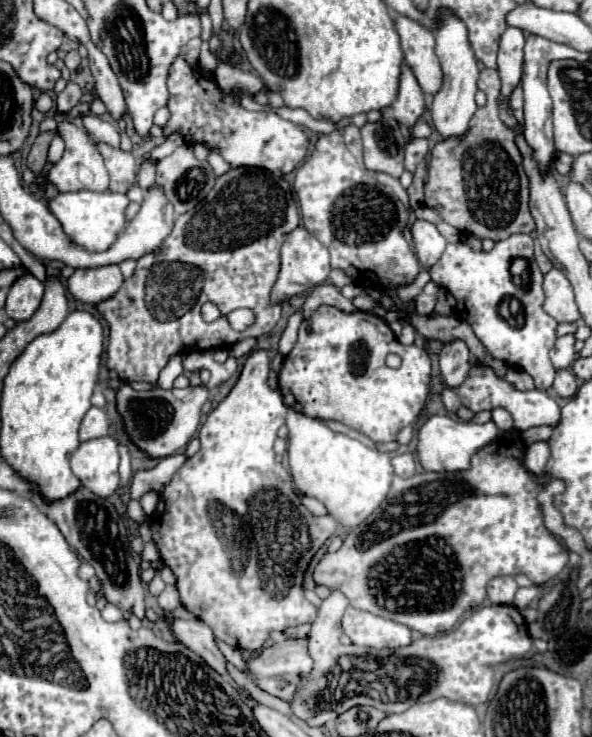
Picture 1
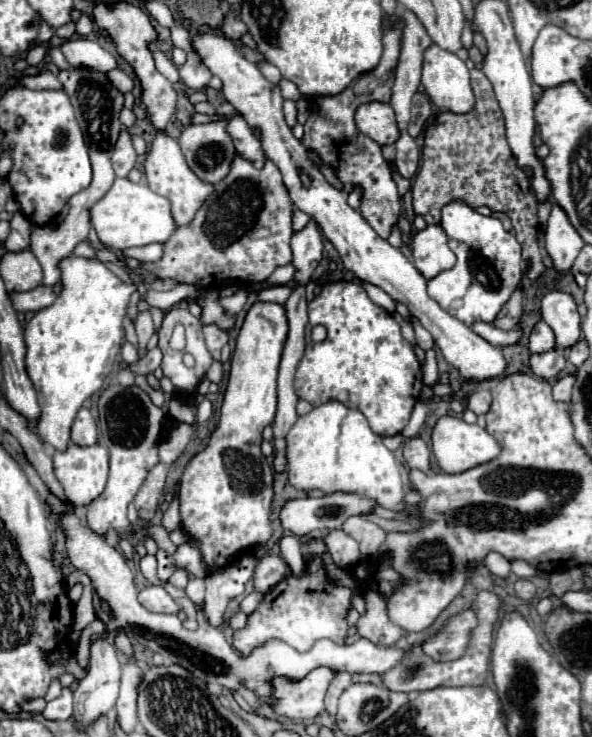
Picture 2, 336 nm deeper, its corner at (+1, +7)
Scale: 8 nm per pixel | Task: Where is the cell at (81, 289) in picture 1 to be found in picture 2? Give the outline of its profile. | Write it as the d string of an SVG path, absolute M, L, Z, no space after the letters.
M39 285L31 291L21 291L21 293L9 293L9 299L15 307L15 311L39 311L43 307L49 307L57 299L59 287L45 287Z

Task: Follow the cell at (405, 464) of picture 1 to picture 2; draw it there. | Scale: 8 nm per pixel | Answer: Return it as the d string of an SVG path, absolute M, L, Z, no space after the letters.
M411 437L403 445L403 457L411 469L419 469L423 473L431 471L431 451L421 437Z

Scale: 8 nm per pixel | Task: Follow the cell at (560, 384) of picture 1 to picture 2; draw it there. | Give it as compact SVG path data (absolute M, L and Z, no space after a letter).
M549 349L545 353L533 353L529 365L537 377L549 381L561 373L561 369L565 367L565 357L561 349Z

